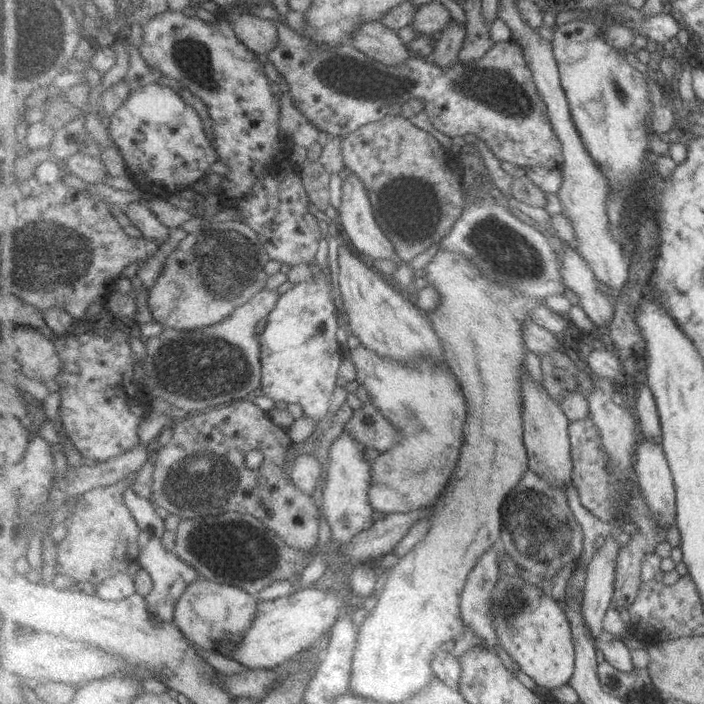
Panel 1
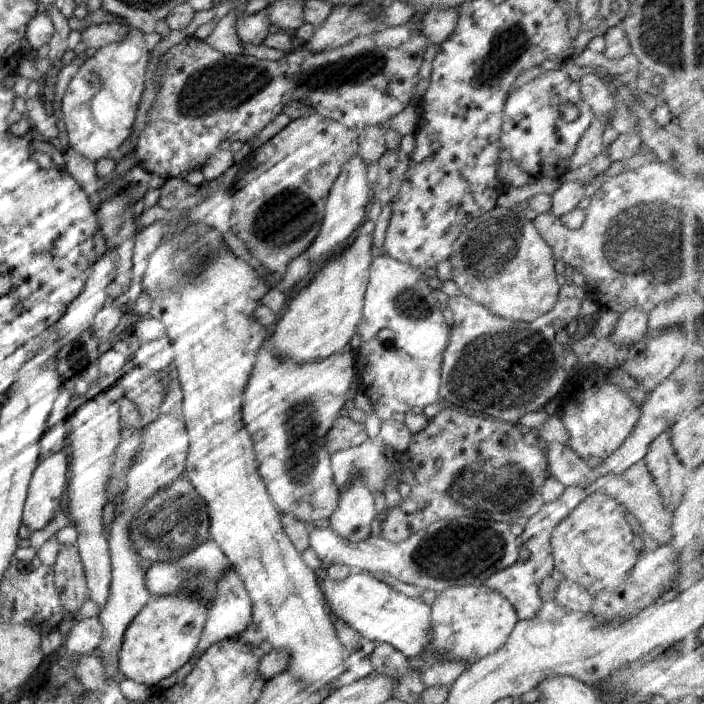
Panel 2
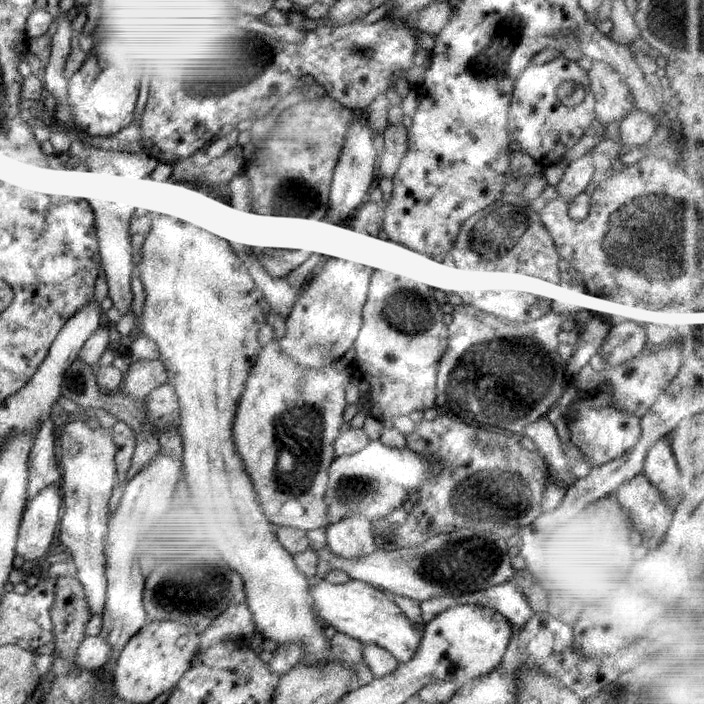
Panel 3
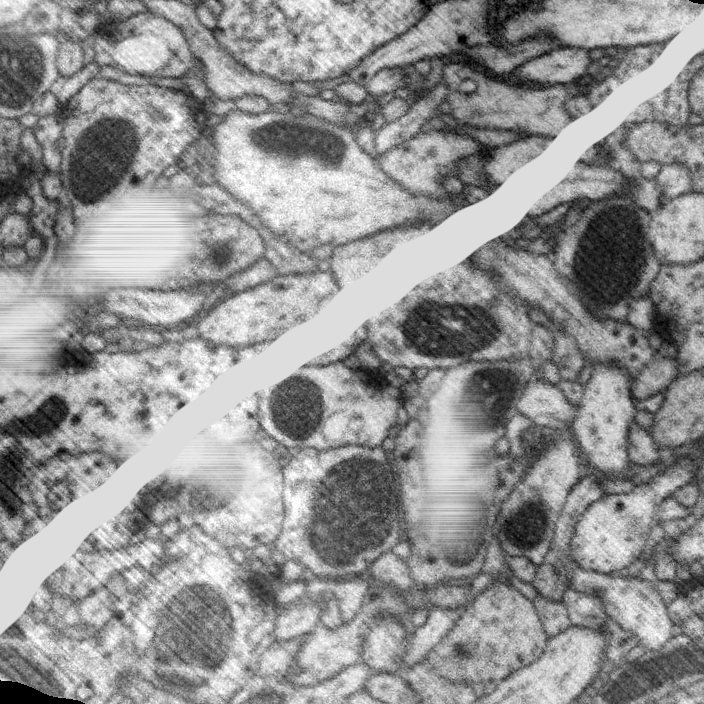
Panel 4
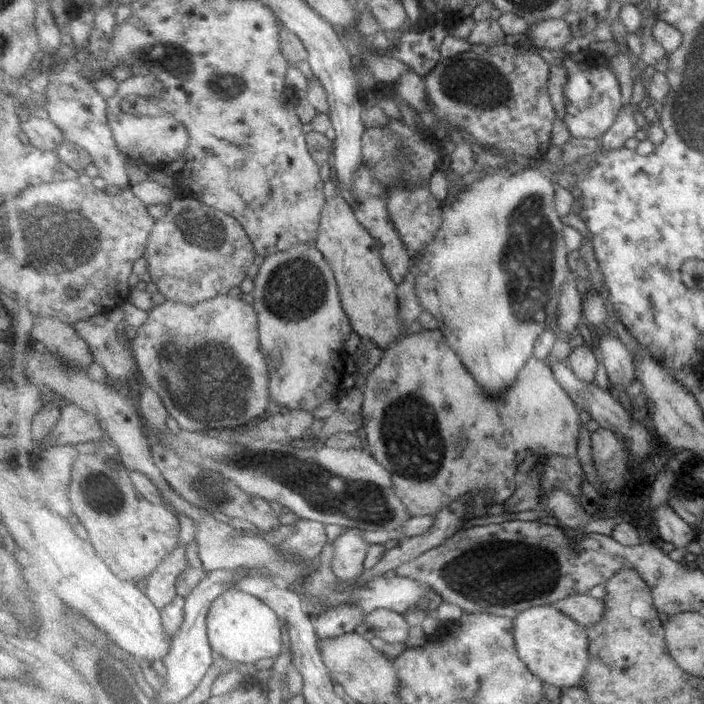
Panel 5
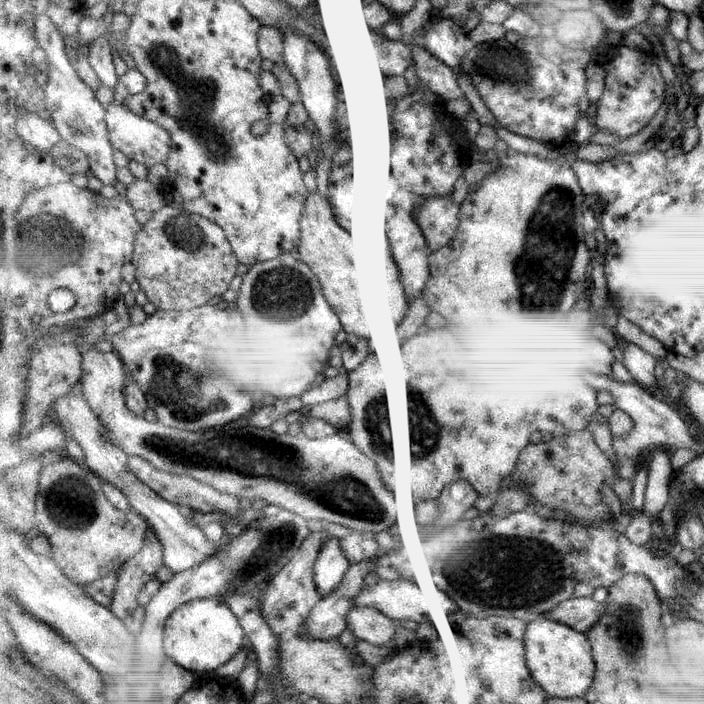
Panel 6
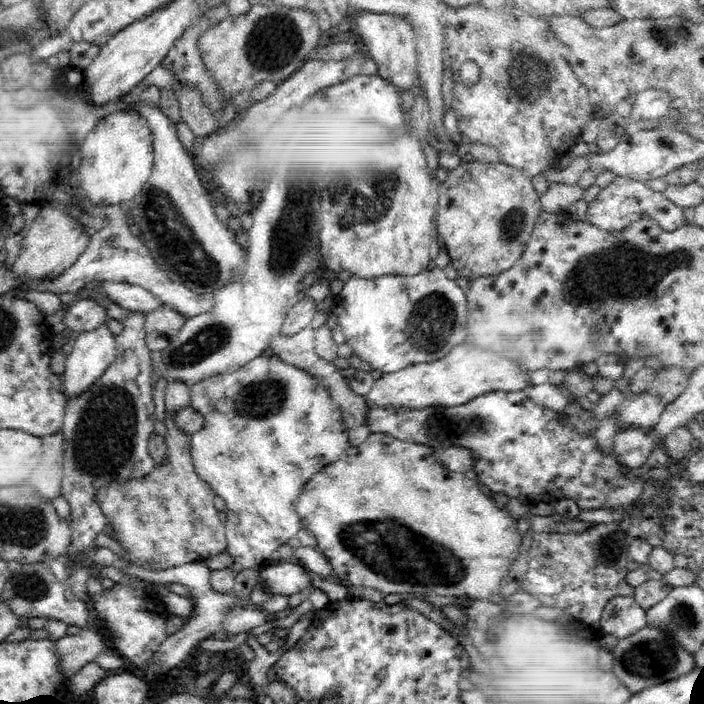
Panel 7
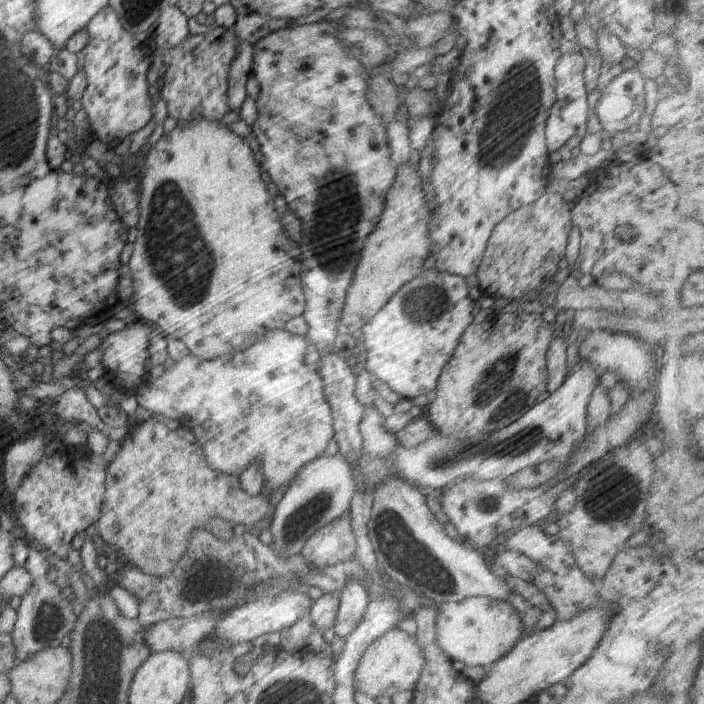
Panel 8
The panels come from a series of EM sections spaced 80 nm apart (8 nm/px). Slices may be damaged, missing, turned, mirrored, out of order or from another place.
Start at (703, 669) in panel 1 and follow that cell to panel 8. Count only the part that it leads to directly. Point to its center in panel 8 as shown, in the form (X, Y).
(36, 684)

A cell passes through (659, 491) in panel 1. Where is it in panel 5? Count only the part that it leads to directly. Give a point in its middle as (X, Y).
(674, 530)

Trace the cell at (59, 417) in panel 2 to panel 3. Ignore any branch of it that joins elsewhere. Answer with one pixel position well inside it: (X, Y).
(42, 471)

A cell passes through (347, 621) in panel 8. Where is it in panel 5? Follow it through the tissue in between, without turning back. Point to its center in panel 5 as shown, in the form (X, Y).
(349, 550)

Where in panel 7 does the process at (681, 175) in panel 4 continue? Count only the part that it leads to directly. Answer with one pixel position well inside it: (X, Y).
(46, 477)

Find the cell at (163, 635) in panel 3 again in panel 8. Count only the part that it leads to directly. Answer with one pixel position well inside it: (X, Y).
(160, 685)

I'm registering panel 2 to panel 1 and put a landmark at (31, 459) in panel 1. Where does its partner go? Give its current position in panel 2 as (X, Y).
(666, 462)

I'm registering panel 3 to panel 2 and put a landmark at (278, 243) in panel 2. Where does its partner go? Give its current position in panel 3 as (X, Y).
(275, 256)

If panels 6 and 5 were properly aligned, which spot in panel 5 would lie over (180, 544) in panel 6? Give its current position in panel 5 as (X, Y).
(210, 541)

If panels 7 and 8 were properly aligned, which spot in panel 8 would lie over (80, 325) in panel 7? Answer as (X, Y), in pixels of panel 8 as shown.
(309, 623)

